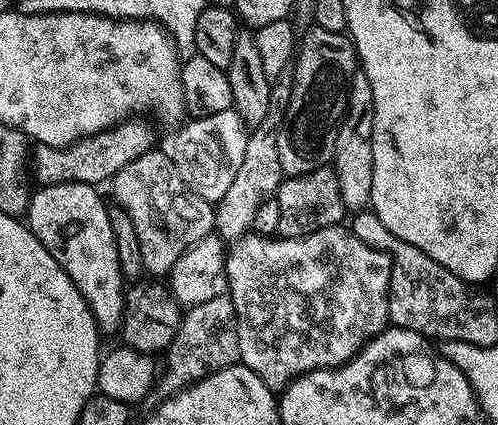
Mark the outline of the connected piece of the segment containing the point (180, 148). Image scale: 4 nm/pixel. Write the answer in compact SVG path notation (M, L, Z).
M232 109L223 113L211 113L211 117L202 119L190 118L188 122L174 130L178 131L167 144L169 156L175 169L179 169L179 177L187 189L216 205L225 196L227 189L231 189L231 181L235 181L239 165L243 165L243 152L247 149L249 131L239 113Z

